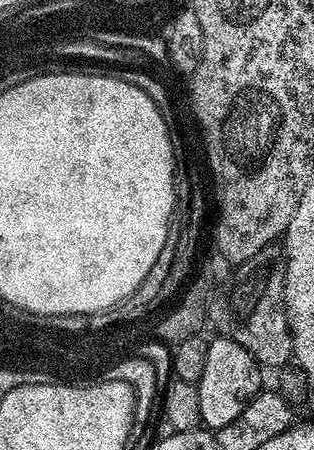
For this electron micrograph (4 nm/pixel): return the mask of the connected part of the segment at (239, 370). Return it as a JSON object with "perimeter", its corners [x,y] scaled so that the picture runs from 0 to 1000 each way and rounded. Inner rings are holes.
{"perimeter":[[[691,744],[666,758],[659,816],[640,844],[624,849],[634,869],[634,913],[640,933],[669,956],[688,958],[723,949],[736,931],[761,931],[780,907],[834,871],[831,856],[834,813],[761,762],[713,744]]]}

